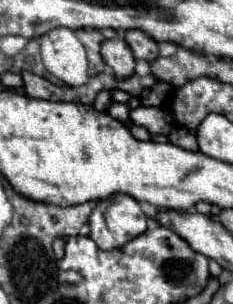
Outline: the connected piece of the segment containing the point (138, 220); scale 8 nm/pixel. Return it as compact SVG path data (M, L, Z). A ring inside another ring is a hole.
M116 194L100 200L92 210L90 238L100 250L120 248L146 230L146 214L140 204L126 194Z

